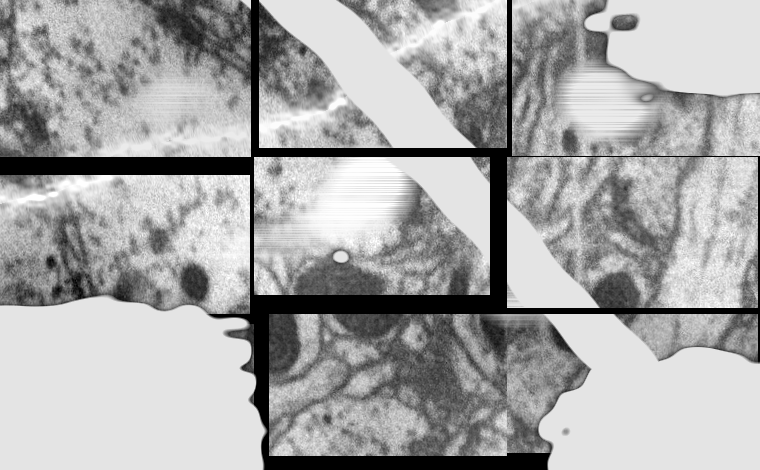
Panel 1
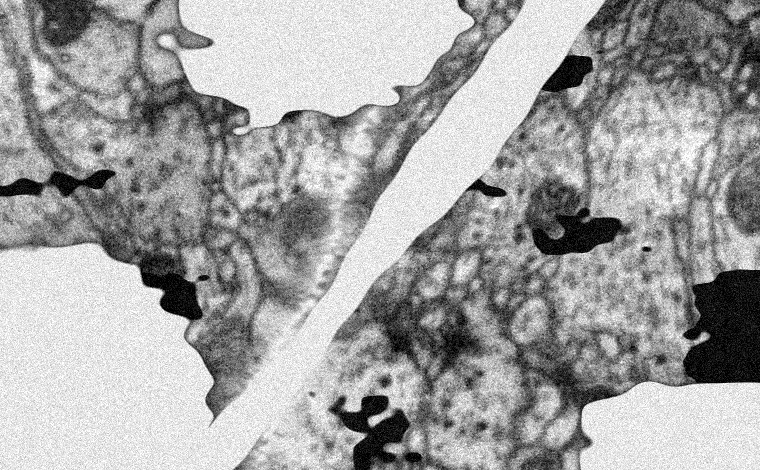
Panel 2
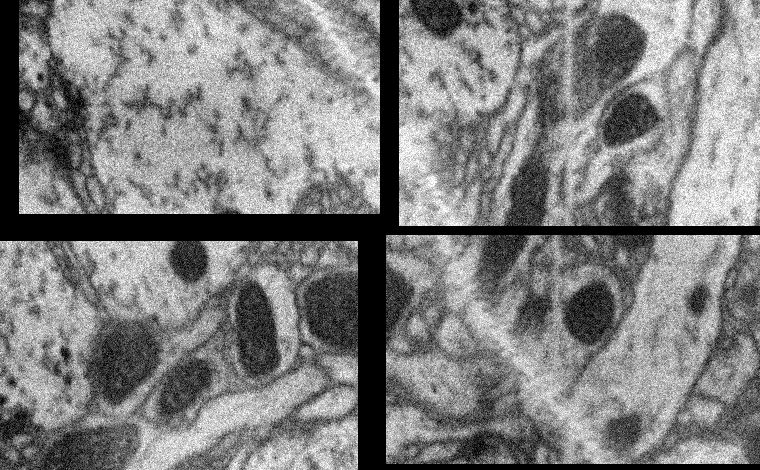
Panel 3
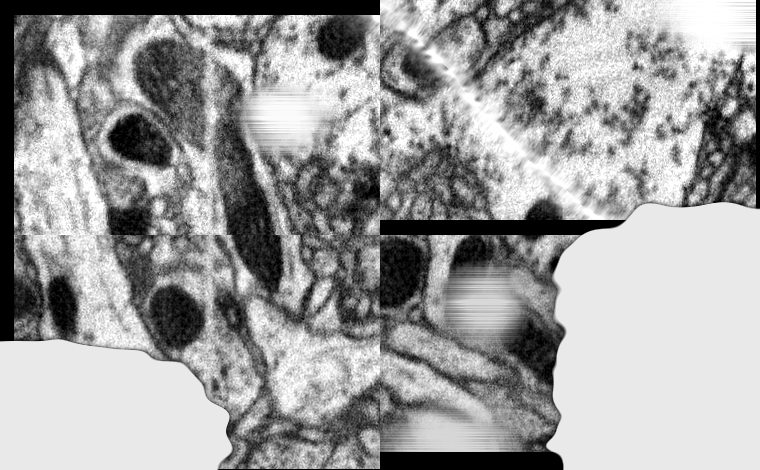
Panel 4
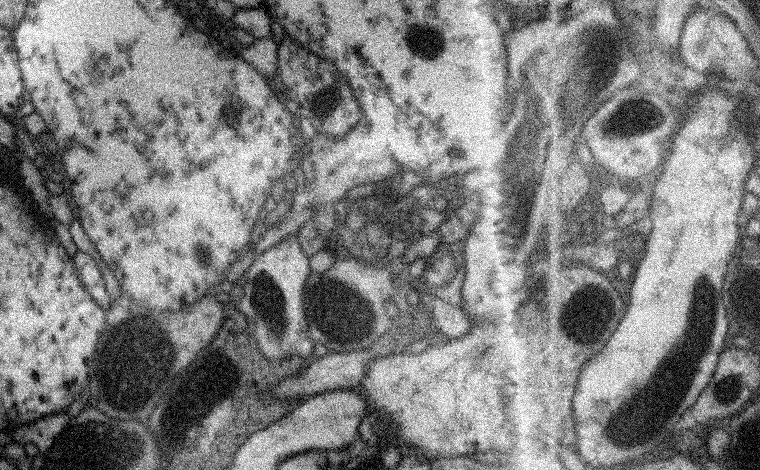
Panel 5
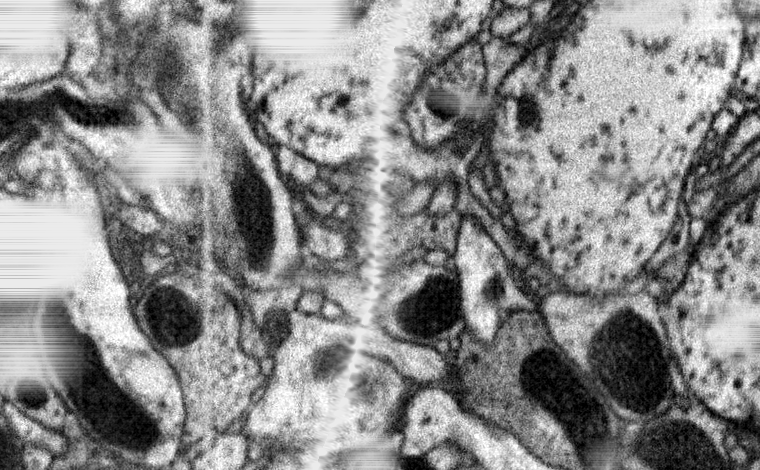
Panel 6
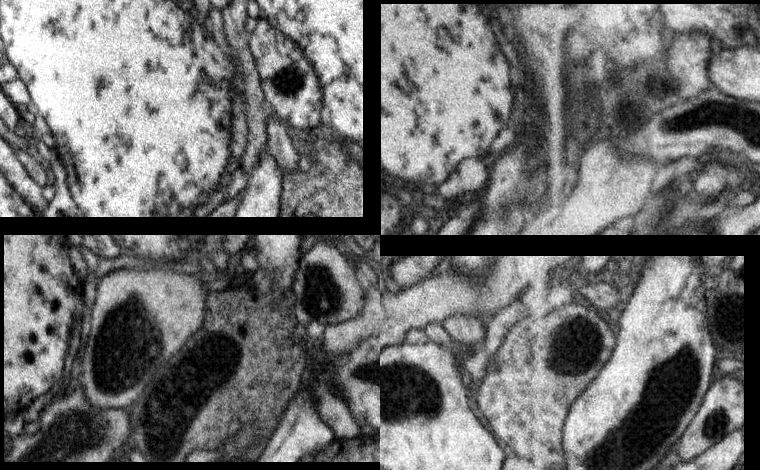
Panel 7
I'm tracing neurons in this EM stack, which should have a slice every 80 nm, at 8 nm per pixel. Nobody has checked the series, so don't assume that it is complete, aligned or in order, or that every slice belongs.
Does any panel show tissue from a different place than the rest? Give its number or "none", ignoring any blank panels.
2

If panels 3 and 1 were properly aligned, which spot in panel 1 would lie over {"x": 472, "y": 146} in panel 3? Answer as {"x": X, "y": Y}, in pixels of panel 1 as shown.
{"x": 489, "y": 133}

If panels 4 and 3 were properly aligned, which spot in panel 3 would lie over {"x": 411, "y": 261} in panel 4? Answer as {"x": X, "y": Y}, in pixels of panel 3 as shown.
{"x": 309, "y": 299}

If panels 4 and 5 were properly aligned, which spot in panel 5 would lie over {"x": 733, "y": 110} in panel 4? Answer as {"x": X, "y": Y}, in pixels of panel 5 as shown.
{"x": 31, "y": 129}

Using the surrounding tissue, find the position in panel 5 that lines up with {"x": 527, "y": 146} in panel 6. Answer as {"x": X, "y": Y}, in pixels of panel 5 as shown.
{"x": 231, "y": 149}

